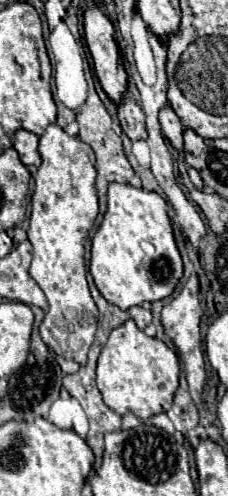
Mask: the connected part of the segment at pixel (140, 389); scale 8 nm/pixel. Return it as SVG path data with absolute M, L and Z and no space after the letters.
M131 320L109 334L109 340L103 346L97 362L97 388L103 394L103 402L115 414L135 414L145 422L151 416L167 412L171 408L177 386L179 358L165 342L139 332L139 328L131 324Z

